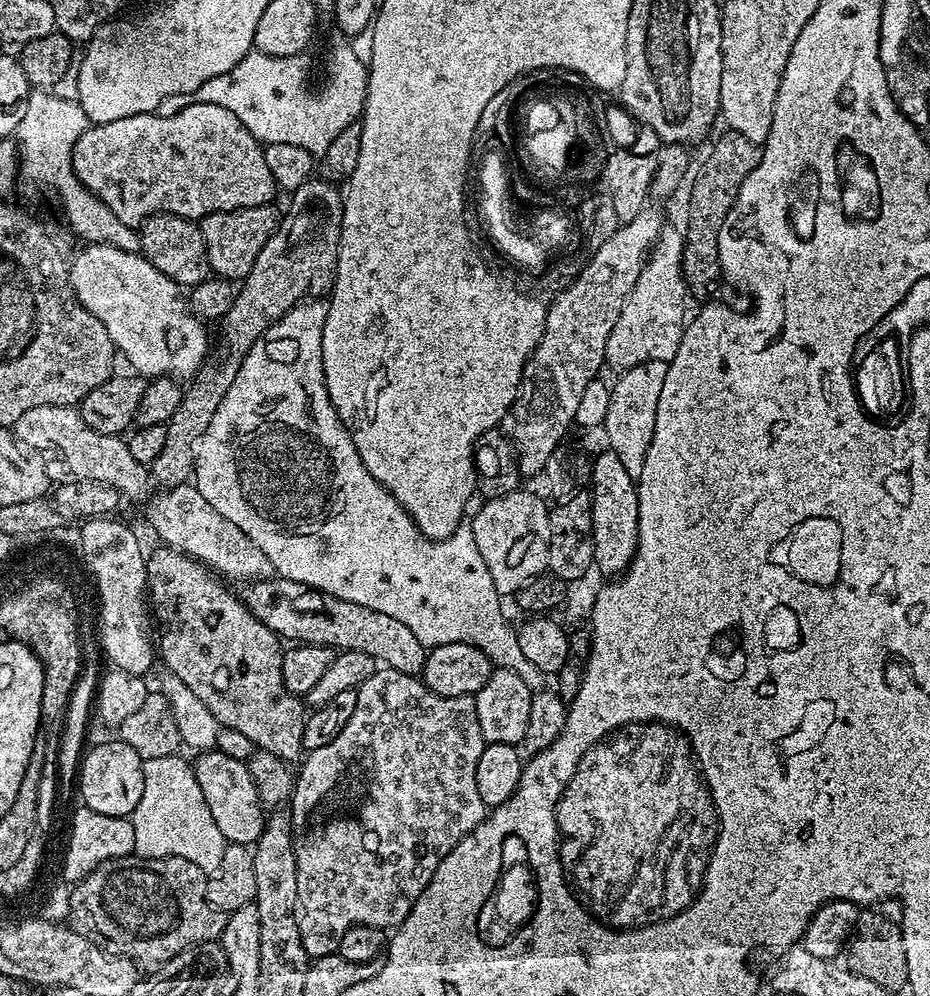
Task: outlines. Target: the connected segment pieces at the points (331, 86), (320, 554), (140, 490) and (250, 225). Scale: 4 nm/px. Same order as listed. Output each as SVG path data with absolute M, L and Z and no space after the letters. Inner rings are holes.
M336 48L328 60L328 74L324 86L314 92L308 86L307 55L267 56L251 51L226 74L210 78L194 93L195 103L226 106L238 114L238 122L262 144L287 142L302 146L313 157L320 158L338 134L363 113L368 92L368 66L352 48Z
M313 298L307 302L301 302L295 308L291 308L282 319L265 330L260 341L246 354L246 358L240 364L238 374L226 390L222 398L222 406L218 406L218 414L214 414L214 419L210 421L210 426L206 430L206 438L202 438L202 446L198 450L198 462L194 473L194 483L198 494L222 514L229 522L234 522L266 558L270 558L273 573L277 576L284 576L294 582L302 582L319 592L330 594L334 598L342 598L346 602L354 602L358 606L366 606L370 610L378 610L378 614L390 614L390 618L398 618L402 626L414 630L414 638L424 644L425 649L437 648L439 644L453 644L462 642L482 650L491 658L496 668L514 670L522 682L533 690L545 687L546 674L538 670L527 660L526 654L522 654L522 646L518 646L518 638L514 628L508 625L508 620L504 617L502 597L496 591L494 582L490 578L490 570L486 570L486 562L482 562L482 554L478 554L478 546L474 546L474 534L472 533L471 523L462 522L445 540L434 541L422 535L416 523L408 515L408 511L400 505L395 498L389 494L383 486L378 483L366 470L362 458L352 441L352 435L348 433L344 423L338 418L334 406L330 402L330 394L326 390L326 378L324 377L324 359L322 358L322 340L324 323L328 305L323 299Z
M34 406L34 410L26 410L22 418L14 426L14 435L25 449L31 450L39 456L44 464L46 474L52 482L57 485L89 480L110 486L120 492L121 497L136 500L148 492L150 485L149 469L142 463L135 460L130 454L127 443L120 436L110 434L98 434L98 430L90 430L86 422L82 422L79 411L75 407L63 408L62 406Z
M263 204L246 210L230 210L203 216L198 221L202 230L202 242L206 242L208 267L217 277L233 282L243 281L250 274L262 246L276 233L278 212L275 207Z

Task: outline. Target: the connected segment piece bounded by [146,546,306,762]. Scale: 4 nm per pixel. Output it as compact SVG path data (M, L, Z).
M167 546L159 547L154 549L153 552L149 551L146 556L148 562L148 587L146 589L146 596L150 601L150 608L154 613L155 623L156 620L160 623L160 636L158 632L159 659L160 656L164 659L164 664L168 667L167 671L171 675L182 678L182 682L186 682L186 686L190 686L190 690L194 690L194 694L198 694L198 698L202 701L202 706L206 706L210 710L210 714L214 714L214 718L223 727L229 728L230 730L238 730L241 734L246 734L246 738L250 738L250 742L254 742L259 751L269 752L289 762L299 761L302 753L305 751L303 746L303 728L306 708L302 703L301 697L291 696L282 682L282 641L280 637L274 635L265 624L258 622L258 618L254 618L254 614L250 609L245 607L244 601L240 599L239 595L235 591L231 592L230 589L223 588L219 584L221 581L209 575L203 567L197 564L197 561L189 556L185 556L183 552L177 552L174 548Z

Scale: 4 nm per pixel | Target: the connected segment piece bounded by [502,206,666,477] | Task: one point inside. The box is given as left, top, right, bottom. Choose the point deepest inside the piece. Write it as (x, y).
(569, 355)

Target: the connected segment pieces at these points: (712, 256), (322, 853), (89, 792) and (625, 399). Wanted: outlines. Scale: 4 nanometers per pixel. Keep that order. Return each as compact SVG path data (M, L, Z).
M728 130L725 136L713 146L700 168L700 173L691 181L688 192L688 228L683 229L684 253L682 254L681 274L687 291L693 296L700 296L712 288L712 283L721 279L720 259L718 258L718 234L722 231L722 222L742 190L742 182L758 166L761 145L742 138L742 134Z
M383 666L377 667L376 672L360 684L356 694L358 705L354 707L349 722L341 732L329 745L309 751L303 757L290 801L293 856L297 864L297 924L301 931L302 946L310 958L333 955L339 949L342 934L346 934L350 926L365 924L385 930L399 929L401 922L410 914L414 902L418 902L422 890L426 890L442 858L446 858L446 854L454 846L458 846L462 838L469 836L484 821L486 815L486 805L482 802L482 794L478 794L478 782L475 778L478 758L482 758L486 741L482 726L478 726L478 710L472 696L439 696L424 685L423 679Z
M119 738L104 740L83 753L78 767L78 785L82 804L100 814L131 817L132 811L142 798L144 785L144 761L134 750Z
M648 361L634 366L615 377L616 384L611 385L610 410L606 410L606 418L602 429L608 435L607 447L618 454L618 462L626 466L630 478L640 479L642 466L646 463L646 454L650 450L650 438L654 438L654 422L658 414L658 398L662 395L662 386L666 382L666 361Z

